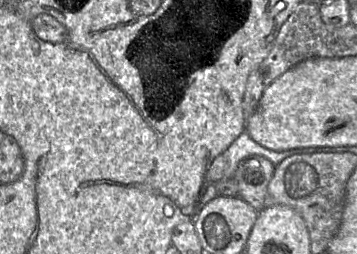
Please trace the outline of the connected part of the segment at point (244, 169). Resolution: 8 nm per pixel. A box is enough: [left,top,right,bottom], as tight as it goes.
[233,155,275,210]

